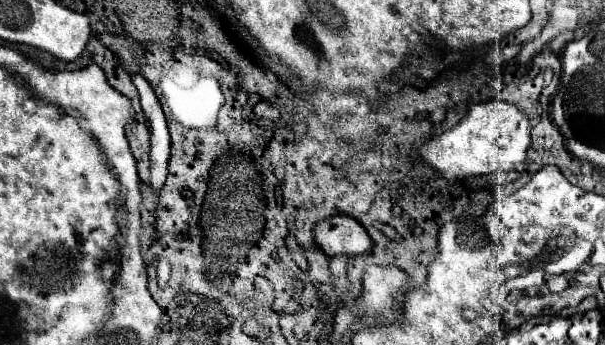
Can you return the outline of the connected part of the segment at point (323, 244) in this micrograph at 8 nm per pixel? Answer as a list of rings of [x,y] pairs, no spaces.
[[[335,215],[313,227],[313,239],[327,255],[361,255],[371,249],[371,237],[353,217]]]

